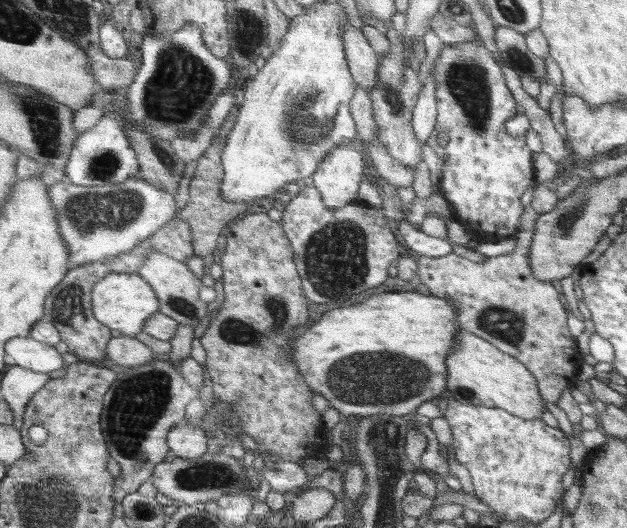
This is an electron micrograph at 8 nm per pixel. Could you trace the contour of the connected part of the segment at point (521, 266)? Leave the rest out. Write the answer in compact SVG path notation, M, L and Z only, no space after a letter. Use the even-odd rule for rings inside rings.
M531 206L527 207L524 217L521 218L520 227L515 233L516 244L511 253L495 258L487 257L481 263L467 260L452 251L437 257L417 255L416 260L421 283L429 288L430 294L452 300L458 313L456 319L459 320L460 329L481 336L481 339L486 339L502 352L520 360L529 372L536 376L539 394L545 397L547 402L557 405L557 399L561 397L559 393L563 393L565 389L577 388L577 373L581 371L583 361L571 361L577 351L574 337L571 337L565 323L565 311L557 299L557 289L549 280L537 279L530 266L530 247L540 214Z

